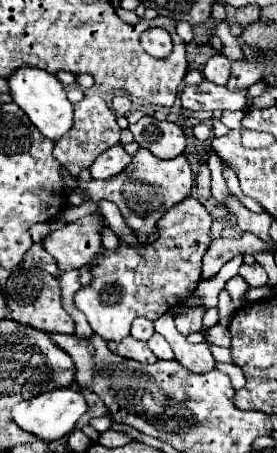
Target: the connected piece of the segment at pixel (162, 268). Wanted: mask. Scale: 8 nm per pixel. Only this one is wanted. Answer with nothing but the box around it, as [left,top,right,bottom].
[74,195,212,343]

